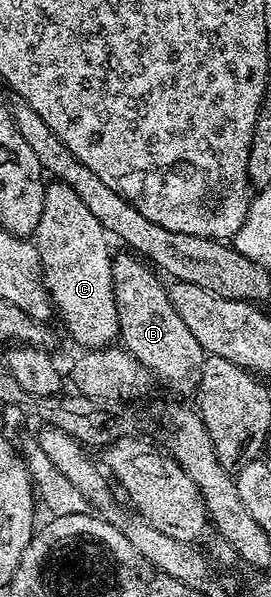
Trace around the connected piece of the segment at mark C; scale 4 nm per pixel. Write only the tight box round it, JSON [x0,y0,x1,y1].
[38,183,119,349]

